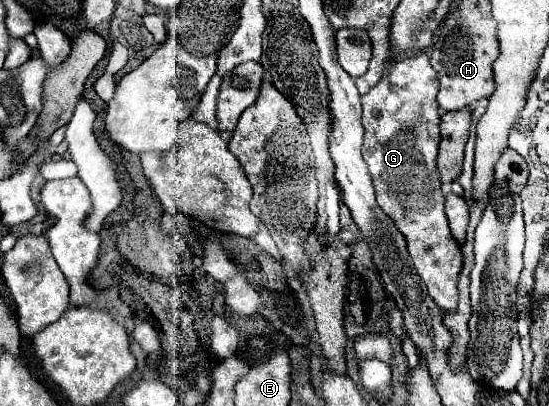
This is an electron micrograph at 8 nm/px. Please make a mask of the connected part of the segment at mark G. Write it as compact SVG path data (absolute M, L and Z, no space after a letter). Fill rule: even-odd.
M422 53L414 59L396 61L380 83L362 97L362 125L364 125L364 145L362 157L368 163L376 199L382 211L394 221L396 229L408 241L408 253L414 261L418 275L424 279L430 297L444 311L454 311L458 305L458 273L462 271L462 251L458 241L452 237L448 219L444 213L444 193L440 189L440 173L436 167L436 155L440 145L440 107L436 103L438 75L432 69L428 55Z

